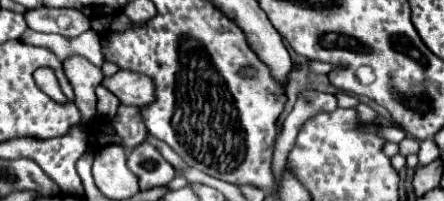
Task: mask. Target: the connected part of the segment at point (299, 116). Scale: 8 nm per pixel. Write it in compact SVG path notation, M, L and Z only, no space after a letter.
M318 90L300 92L300 96L296 98L296 104L294 104L294 110L286 116L286 120L282 124L282 132L278 134L278 140L276 140L274 162L272 162L272 168L276 172L276 180L280 180L280 176L282 176L286 156L296 142L300 126L304 126L304 122L308 118L312 118L312 114L332 112L332 110L336 110L336 98L332 94L324 94Z

